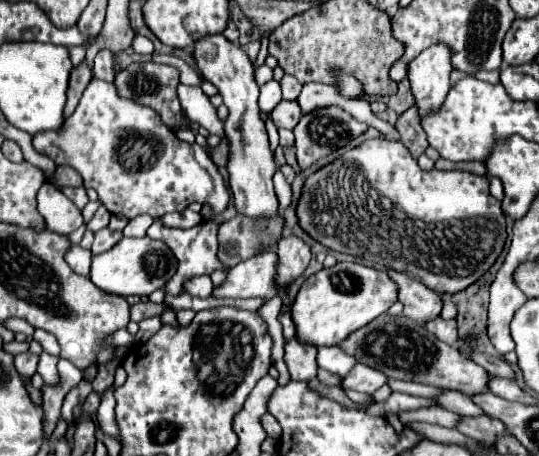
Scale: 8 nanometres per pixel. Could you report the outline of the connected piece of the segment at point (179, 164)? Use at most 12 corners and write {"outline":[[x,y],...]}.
{"outline":[[91,80],[33,148],[111,214],[231,204],[199,144]]}

